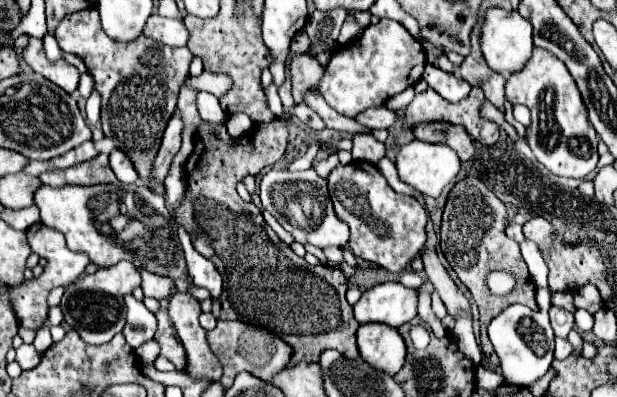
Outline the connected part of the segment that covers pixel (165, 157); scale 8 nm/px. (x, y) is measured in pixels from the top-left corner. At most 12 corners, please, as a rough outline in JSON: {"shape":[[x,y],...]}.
{"shape":[[170,119],[152,165],[152,183],[160,185],[180,151],[182,119]]}

